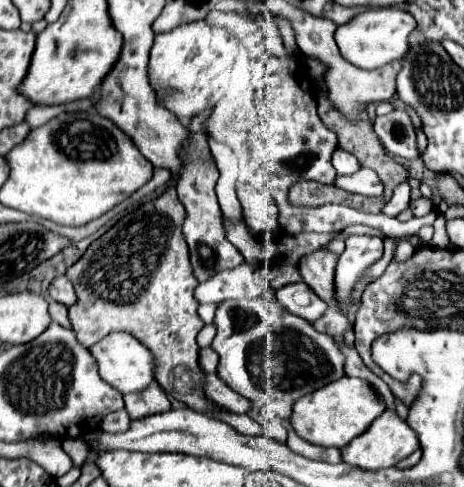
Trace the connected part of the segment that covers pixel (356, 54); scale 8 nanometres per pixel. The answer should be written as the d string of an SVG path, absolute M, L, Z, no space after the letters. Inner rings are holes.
M398 7L366 9L358 13L350 23L336 29L336 43L346 61L360 69L376 69L396 59L402 59L408 51L408 37L416 29L414 17Z

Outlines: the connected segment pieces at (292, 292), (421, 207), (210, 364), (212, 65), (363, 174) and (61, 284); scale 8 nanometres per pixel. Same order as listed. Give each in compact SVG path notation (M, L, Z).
M304 281L280 287L278 289L278 301L292 315L298 315L310 323L316 321L328 307L322 299L318 299L318 295L314 295L314 291L310 291L310 287Z
M420 197L420 199L416 199L416 201L412 201L412 211L414 211L414 215L416 217L422 217L422 215L426 215L426 213L430 213L432 209L434 209L434 203L430 201L430 199L424 199L424 197Z
M210 347L200 349L200 353L198 353L198 361L200 361L200 367L204 369L206 375L208 375L208 373L214 373L216 367L218 367L218 355L216 355L216 351L212 351Z
M192 21L178 25L176 29L168 33L158 33L150 51L150 65L148 65L148 77L154 89L172 89L174 95L164 99L166 109L172 109L176 117L194 117L196 113L202 113L206 107L210 107L210 101L220 101L228 89L230 83L230 69L234 67L238 41L222 27L208 25L206 21Z
M358 169L354 175L336 175L334 185L348 191L358 193L366 197L380 197L382 195L382 183L378 175L372 169Z
M60 275L58 279L54 279L54 283L50 283L48 295L50 295L54 301L66 305L66 307L70 307L72 303L76 303L74 287L72 287L72 283L70 283L64 275Z

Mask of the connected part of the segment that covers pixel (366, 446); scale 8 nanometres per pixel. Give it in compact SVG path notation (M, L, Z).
M386 409L368 427L368 431L354 437L350 445L342 447L342 459L352 467L360 467L360 469L366 469L366 471L378 471L378 469L394 467L398 461L406 459L408 455L412 455L418 449L420 449L420 443L418 443L418 435L414 433L414 429L396 411Z

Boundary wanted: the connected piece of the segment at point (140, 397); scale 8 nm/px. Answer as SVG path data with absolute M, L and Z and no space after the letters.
M156 381L142 393L124 395L124 403L126 403L124 409L128 411L132 421L170 409L170 401L168 401L166 393L162 391L162 387Z

